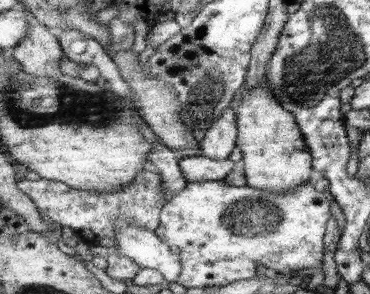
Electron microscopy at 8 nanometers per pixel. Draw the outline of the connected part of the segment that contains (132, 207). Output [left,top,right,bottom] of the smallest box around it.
[17,167,169,247]

